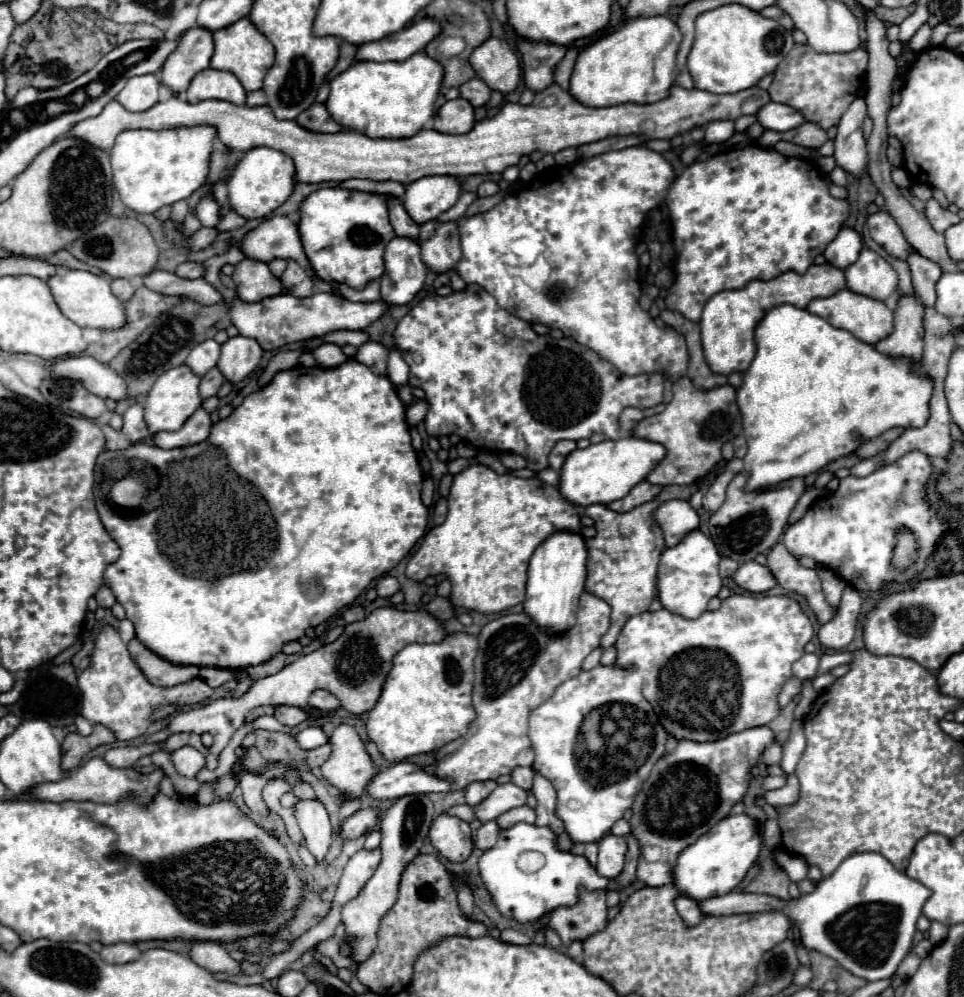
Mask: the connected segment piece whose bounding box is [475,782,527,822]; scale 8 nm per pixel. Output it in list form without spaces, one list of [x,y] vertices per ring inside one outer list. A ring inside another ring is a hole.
[[[507,782],[507,784],[497,786],[479,806],[475,806],[475,814],[481,822],[489,822],[501,816],[503,812],[511,808],[519,808],[523,804],[527,804],[527,790],[517,788],[515,784]]]

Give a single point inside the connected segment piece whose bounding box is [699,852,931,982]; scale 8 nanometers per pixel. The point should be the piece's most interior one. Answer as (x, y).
(864, 915)

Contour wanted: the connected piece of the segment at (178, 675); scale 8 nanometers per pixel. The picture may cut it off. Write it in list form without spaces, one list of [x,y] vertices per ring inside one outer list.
[[[133,638],[127,644],[127,648],[129,648],[129,654],[133,656],[133,660],[137,660],[137,668],[141,668],[141,672],[145,672],[145,678],[151,684],[161,684],[163,688],[169,688],[169,686],[177,686],[177,684],[183,684],[185,680],[193,680],[199,676],[197,666],[169,664],[169,662],[161,660],[157,654],[153,654],[151,650],[147,650],[137,638]]]

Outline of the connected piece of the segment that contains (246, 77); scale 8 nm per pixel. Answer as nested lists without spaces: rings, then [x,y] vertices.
[[[241,18],[239,22],[213,32],[213,40],[215,40],[215,52],[213,52],[211,68],[233,72],[241,80],[241,84],[247,92],[261,90],[265,72],[273,66],[275,52],[273,52],[273,44],[251,24],[251,20]]]

